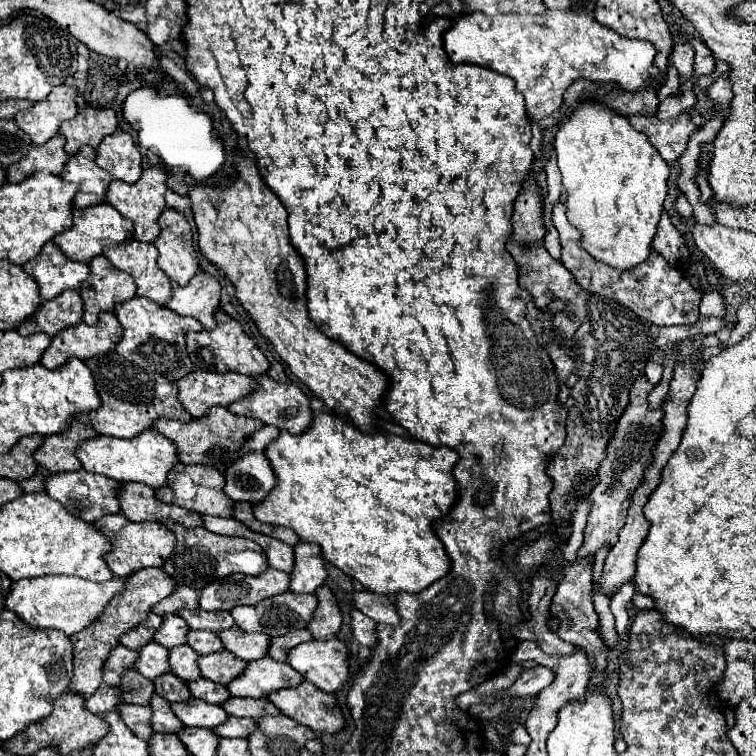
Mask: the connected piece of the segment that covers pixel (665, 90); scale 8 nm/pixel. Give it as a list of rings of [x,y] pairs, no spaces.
[[[669,62],[667,68],[666,81],[658,92],[658,99],[662,102],[668,95],[674,94],[679,88],[679,76],[678,71]]]

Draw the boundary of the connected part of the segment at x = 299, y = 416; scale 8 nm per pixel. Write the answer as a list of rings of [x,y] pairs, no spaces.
[[[269,375],[255,377],[255,379],[259,381],[259,389],[253,395],[249,395],[249,397],[245,397],[241,401],[235,401],[233,405],[229,405],[229,411],[237,413],[237,415],[261,419],[265,425],[275,425],[279,429],[287,429],[293,435],[301,435],[301,433],[305,433],[311,427],[311,423],[313,423],[311,401],[297,385],[273,381]]]

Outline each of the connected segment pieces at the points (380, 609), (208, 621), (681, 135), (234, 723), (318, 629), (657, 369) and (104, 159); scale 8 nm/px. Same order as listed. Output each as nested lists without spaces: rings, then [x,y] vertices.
[[[355,591],[355,607],[371,617],[375,623],[383,625],[399,625],[399,613],[395,603],[383,595],[369,591]]]
[[[181,609],[179,613],[187,625],[191,629],[205,629],[205,631],[213,631],[213,633],[219,633],[221,629],[229,629],[229,627],[235,627],[233,623],[233,617],[229,611],[203,611],[203,609],[195,609],[195,611],[189,611],[189,609]]]
[[[681,113],[679,117],[657,121],[655,117],[641,117],[633,115],[629,117],[629,123],[633,129],[645,133],[651,141],[651,145],[659,151],[659,155],[665,161],[675,161],[685,151],[689,135],[697,129],[697,125],[691,123],[687,113]]]
[[[229,717],[229,721],[225,725],[219,725],[215,729],[215,733],[219,737],[243,737],[247,739],[249,733],[253,733],[257,727],[257,721],[253,719],[239,719],[239,717]]]
[[[327,585],[319,587],[315,591],[317,599],[319,599],[319,607],[313,615],[313,621],[309,623],[309,631],[313,633],[315,639],[329,639],[333,635],[339,633],[343,617],[341,617],[341,609],[337,605],[335,595],[331,593],[331,589]]]
[[[647,363],[647,367],[645,367],[645,377],[649,379],[649,383],[651,385],[657,385],[659,381],[661,381],[661,373],[663,373],[663,367],[659,365],[659,363]]]
[[[125,131],[113,133],[101,141],[97,147],[97,165],[125,183],[135,183],[143,171],[141,153],[133,137]]]

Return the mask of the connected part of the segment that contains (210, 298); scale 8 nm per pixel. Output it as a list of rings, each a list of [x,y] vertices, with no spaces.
[[[199,271],[189,281],[189,285],[173,287],[173,297],[167,303],[167,307],[179,315],[195,317],[205,329],[213,329],[219,297],[221,297],[221,283],[215,277],[207,275],[205,271]]]

